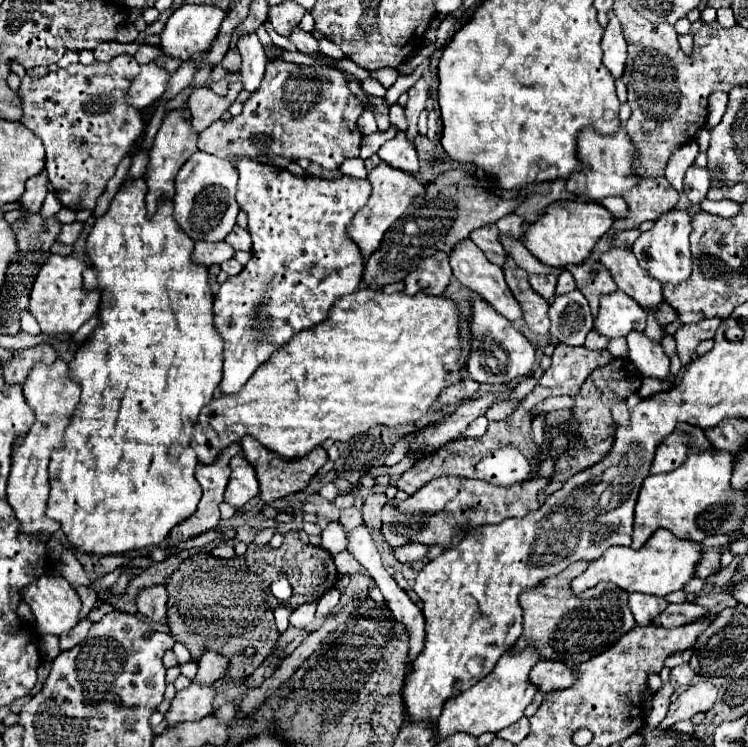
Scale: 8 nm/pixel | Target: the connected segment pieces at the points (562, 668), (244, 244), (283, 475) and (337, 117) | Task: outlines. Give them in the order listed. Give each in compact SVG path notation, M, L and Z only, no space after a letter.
M541 660L537 666L531 670L529 680L539 686L541 692L551 692L551 690L565 690L567 686L575 684L577 678L577 668L569 666L565 662L555 662L555 660Z
M235 226L231 230L231 234L227 234L225 242L231 244L233 250L251 250L251 236L249 236L247 230L243 230L239 226Z
M245 436L241 440L241 448L243 448L243 456L253 464L257 478L259 478L259 490L261 490L261 500L271 502L275 498L283 498L291 492L299 492L303 490L309 480L313 478L313 474L327 462L327 452L323 446L317 446L315 450L311 450L311 454L307 454L307 458L297 458L295 462L285 462L285 458L279 458L279 454L271 454L271 450L263 448L263 444L255 442L255 438Z
M275 60L267 64L259 90L251 92L239 116L229 122L217 120L201 132L199 150L231 162L257 160L259 156L307 158L327 170L337 170L343 160L359 156L363 134L357 128L357 118L363 110L363 102L349 90L345 72L333 66L299 66Z

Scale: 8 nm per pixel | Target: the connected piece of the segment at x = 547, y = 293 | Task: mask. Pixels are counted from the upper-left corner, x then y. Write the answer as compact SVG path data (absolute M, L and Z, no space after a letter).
M533 274L533 276L529 276L529 284L531 284L533 290L535 290L537 294L541 294L545 300L551 300L551 298L555 296L557 276L555 276L555 274L547 274L547 276Z

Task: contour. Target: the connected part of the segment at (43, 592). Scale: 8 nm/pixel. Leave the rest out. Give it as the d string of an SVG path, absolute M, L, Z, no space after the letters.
M43 574L23 590L41 634L61 636L79 622L81 598L59 574Z

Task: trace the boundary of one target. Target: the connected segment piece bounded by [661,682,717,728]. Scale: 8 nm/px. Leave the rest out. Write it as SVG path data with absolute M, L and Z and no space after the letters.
M697 682L689 686L685 692L677 696L675 702L671 702L667 716L663 718L663 726L669 728L679 720L689 720L697 712L707 712L717 698L717 688L711 682Z

